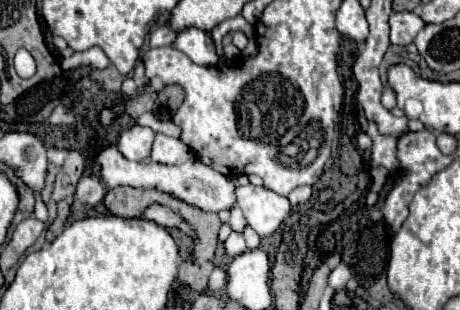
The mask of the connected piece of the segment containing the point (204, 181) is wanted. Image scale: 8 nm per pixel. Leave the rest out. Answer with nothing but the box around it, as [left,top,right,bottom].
[98,146,236,212]

